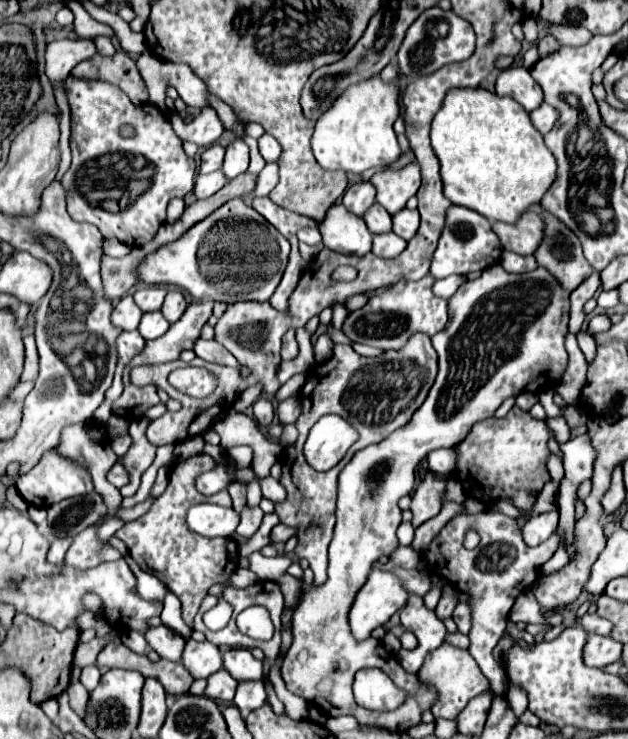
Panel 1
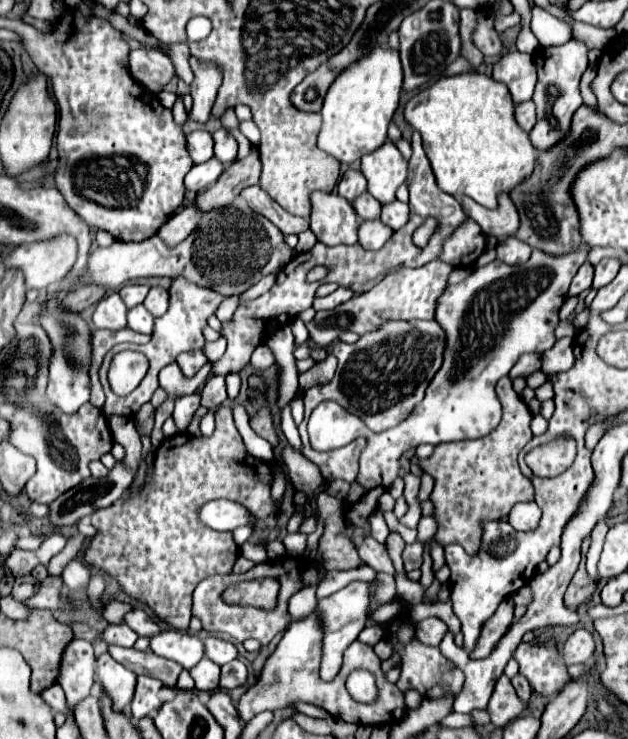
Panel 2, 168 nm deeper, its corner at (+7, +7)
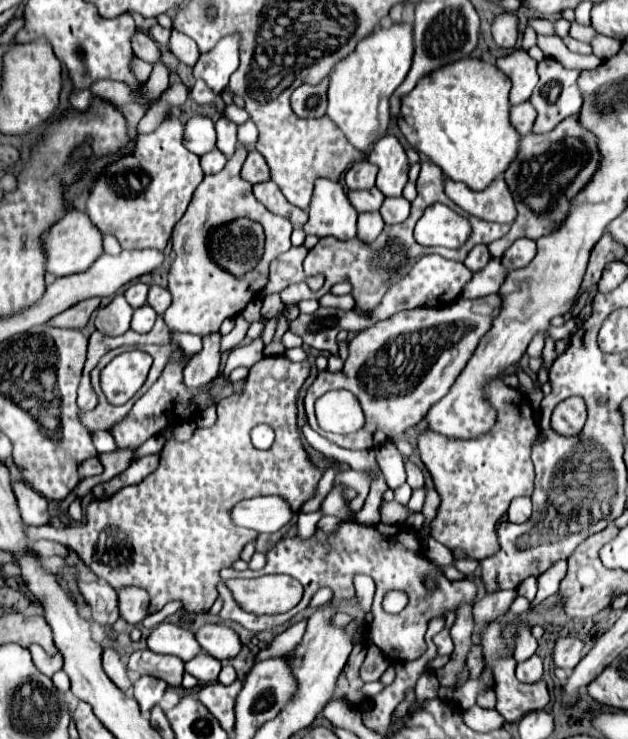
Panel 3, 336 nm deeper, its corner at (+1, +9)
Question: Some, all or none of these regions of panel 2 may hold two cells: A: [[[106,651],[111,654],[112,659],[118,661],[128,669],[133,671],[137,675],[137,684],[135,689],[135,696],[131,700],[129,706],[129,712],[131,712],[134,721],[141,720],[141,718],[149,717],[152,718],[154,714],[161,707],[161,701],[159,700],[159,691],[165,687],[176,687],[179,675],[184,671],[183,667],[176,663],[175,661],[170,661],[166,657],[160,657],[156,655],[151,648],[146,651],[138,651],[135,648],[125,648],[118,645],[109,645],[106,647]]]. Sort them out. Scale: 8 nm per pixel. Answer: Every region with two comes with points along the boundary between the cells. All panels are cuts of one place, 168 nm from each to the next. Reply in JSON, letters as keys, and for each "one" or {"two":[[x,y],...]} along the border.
{"A":{"two":[[137,676],[139,674],[147,674],[155,677],[164,685]]}}

